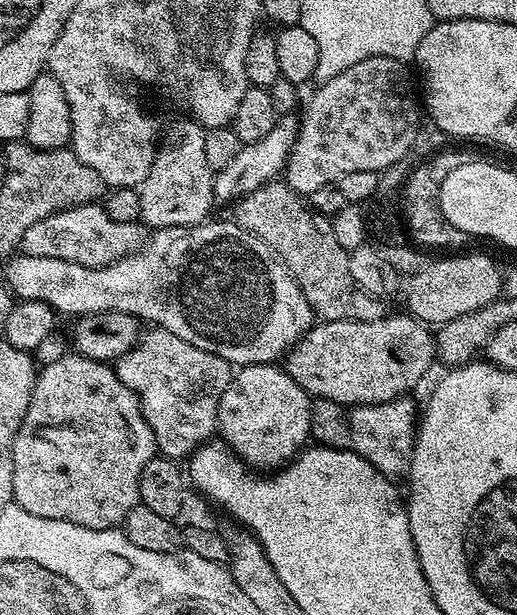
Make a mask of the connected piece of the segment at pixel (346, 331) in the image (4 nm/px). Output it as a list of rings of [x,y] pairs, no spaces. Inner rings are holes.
[[[410,313],[391,314],[372,322],[320,321],[286,351],[287,374],[312,399],[337,400],[354,408],[404,397],[437,362],[437,338],[432,327]]]

